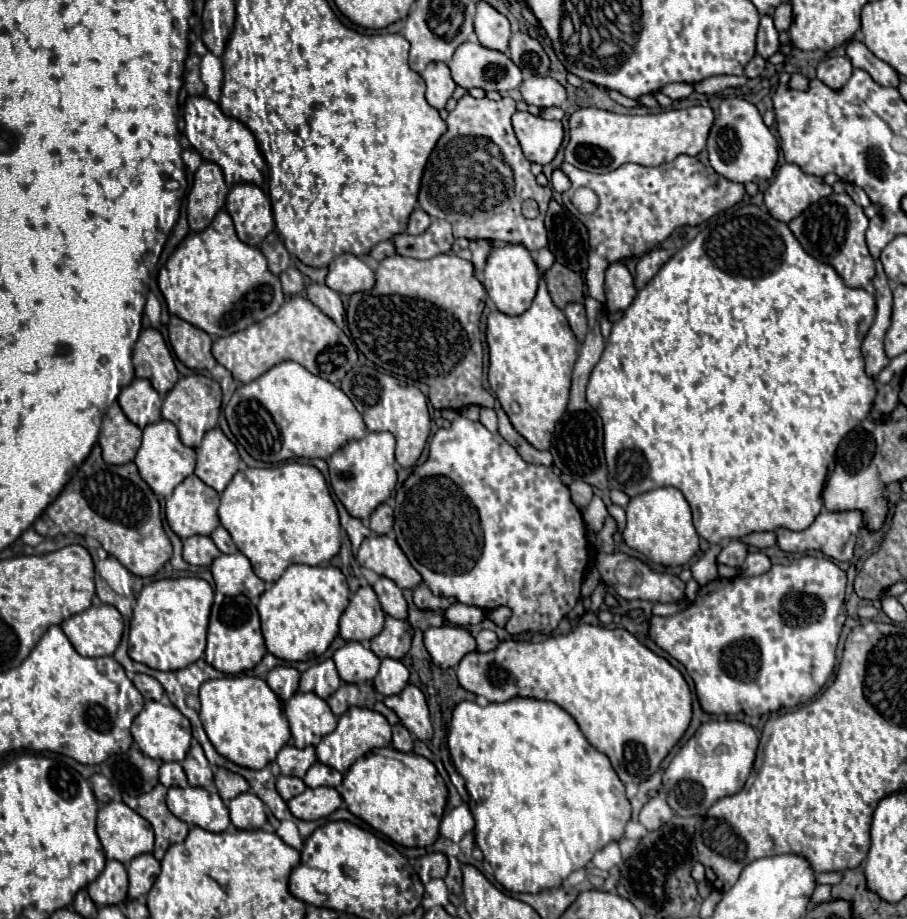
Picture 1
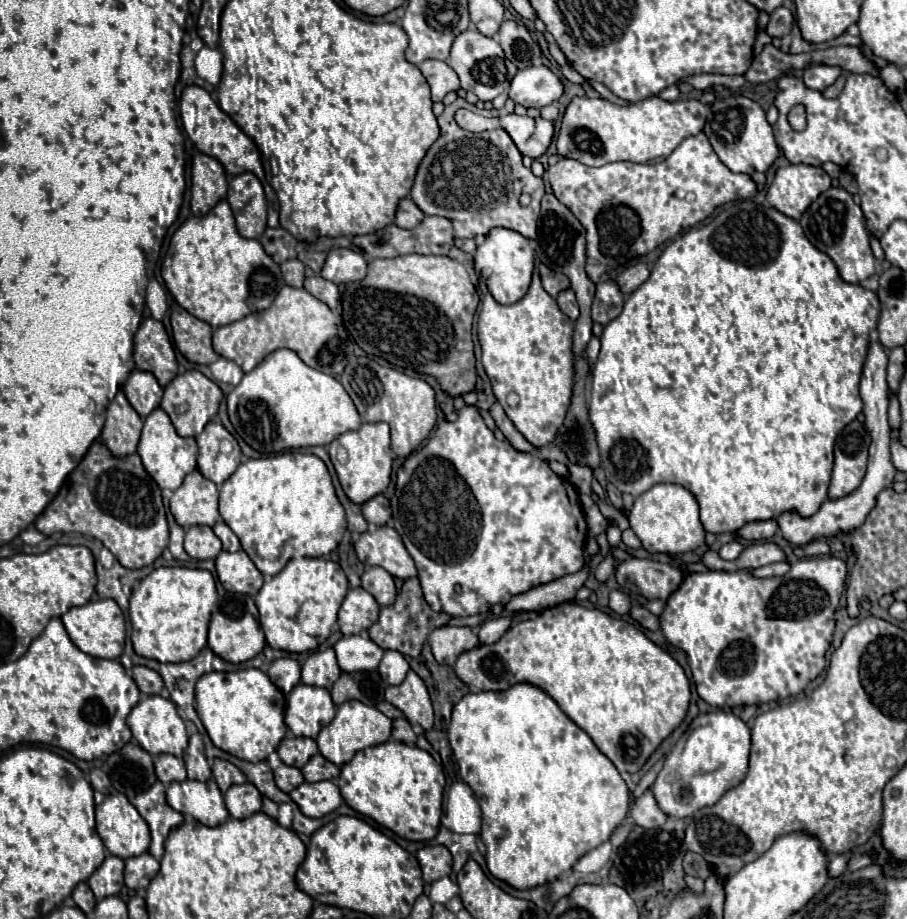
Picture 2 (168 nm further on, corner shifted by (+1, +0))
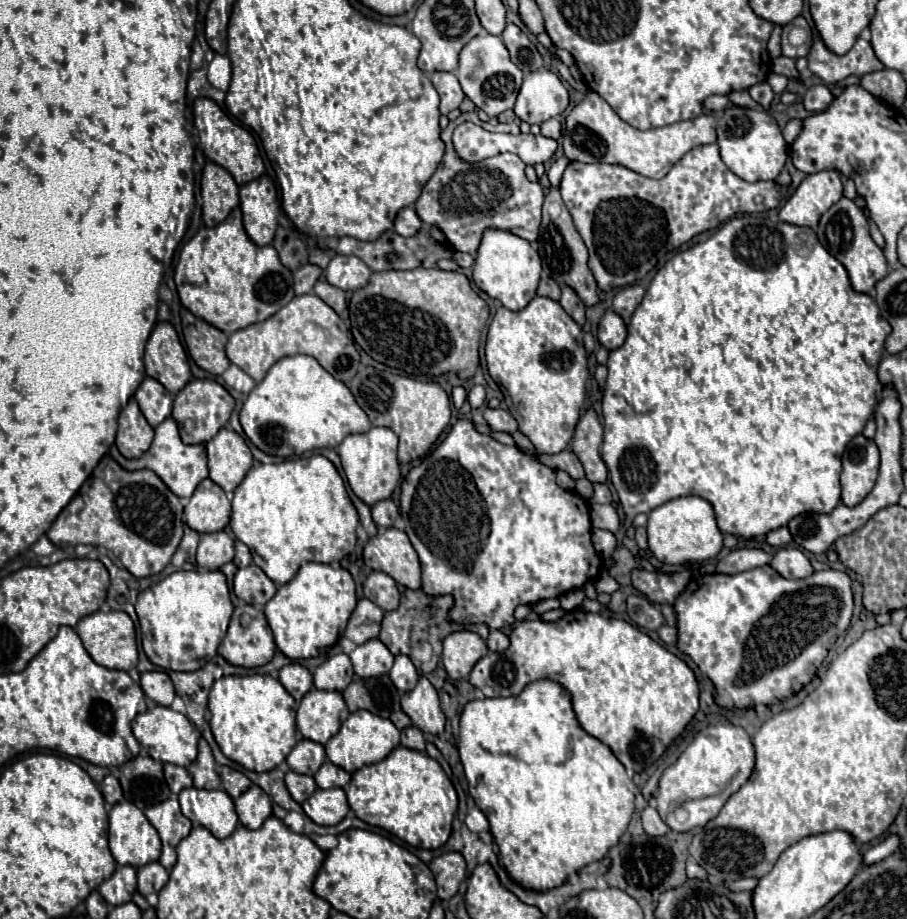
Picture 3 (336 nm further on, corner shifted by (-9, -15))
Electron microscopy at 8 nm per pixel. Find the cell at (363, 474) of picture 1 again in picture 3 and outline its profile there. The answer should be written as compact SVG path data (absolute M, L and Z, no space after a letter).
M372 427L368 433L348 435L338 447L338 455L348 485L354 491L354 495L362 499L368 507L372 507L382 499L390 499L392 491L400 481L400 463L396 459L396 449L398 449L398 437L388 427Z

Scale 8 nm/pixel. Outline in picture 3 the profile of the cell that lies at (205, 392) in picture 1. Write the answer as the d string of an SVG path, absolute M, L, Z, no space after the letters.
M194 379L174 397L172 417L174 419L192 417L196 421L196 429L190 435L182 433L182 441L188 445L202 445L202 443L208 443L228 423L232 409L234 409L234 399L220 383L210 379Z

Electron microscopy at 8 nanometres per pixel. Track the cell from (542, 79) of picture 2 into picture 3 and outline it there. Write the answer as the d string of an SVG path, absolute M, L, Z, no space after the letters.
M540 69L524 77L514 113L526 123L544 123L562 115L568 107L568 91L562 81L548 69Z

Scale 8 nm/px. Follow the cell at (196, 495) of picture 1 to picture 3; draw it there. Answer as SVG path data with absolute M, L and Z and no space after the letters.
M204 479L186 501L184 517L186 525L200 535L224 531L230 521L230 501L212 479Z

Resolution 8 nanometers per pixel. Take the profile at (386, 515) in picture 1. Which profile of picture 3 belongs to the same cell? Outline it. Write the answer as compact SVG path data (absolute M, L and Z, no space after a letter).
M392 499L378 501L376 505L372 505L372 519L380 529L392 527L396 517L398 517L398 507L392 503Z

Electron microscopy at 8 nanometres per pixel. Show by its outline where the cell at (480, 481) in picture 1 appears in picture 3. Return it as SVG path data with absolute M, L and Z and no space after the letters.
M458 419L456 425L450 429L446 439L432 451L428 453L416 467L410 469L406 475L402 487L400 487L400 515L406 523L406 535L410 537L422 565L422 589L426 595L452 595L454 605L448 611L448 621L468 625L468 623L484 623L490 629L506 629L514 623L514 609L518 605L534 605L542 599L550 597L560 597L566 591L572 589L582 589L586 583L594 581L602 569L602 559L596 553L592 545L592 525L590 525L590 507L588 501L572 491L566 491L556 485L554 481L554 469L532 461L528 455L520 453L516 447L506 447L488 435L482 435L474 429L474 425L466 419Z

